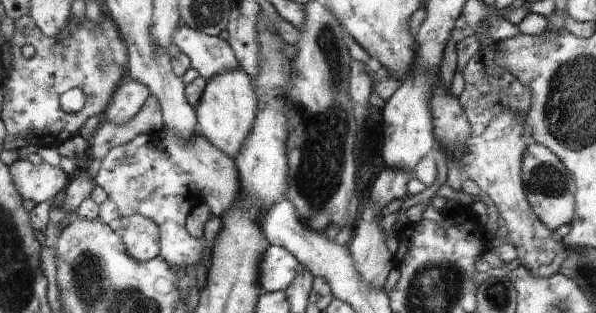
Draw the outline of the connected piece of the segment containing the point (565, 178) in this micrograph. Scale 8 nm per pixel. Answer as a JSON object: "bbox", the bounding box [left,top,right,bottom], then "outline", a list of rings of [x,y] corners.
{"bbox":[522,141,577,231],"outline":[[[531,141],[523,160],[522,173],[527,201],[530,202],[533,213],[537,214],[539,221],[542,221],[549,231],[555,231],[561,225],[574,220],[574,196],[577,194],[577,185],[557,155],[546,146]]]}

